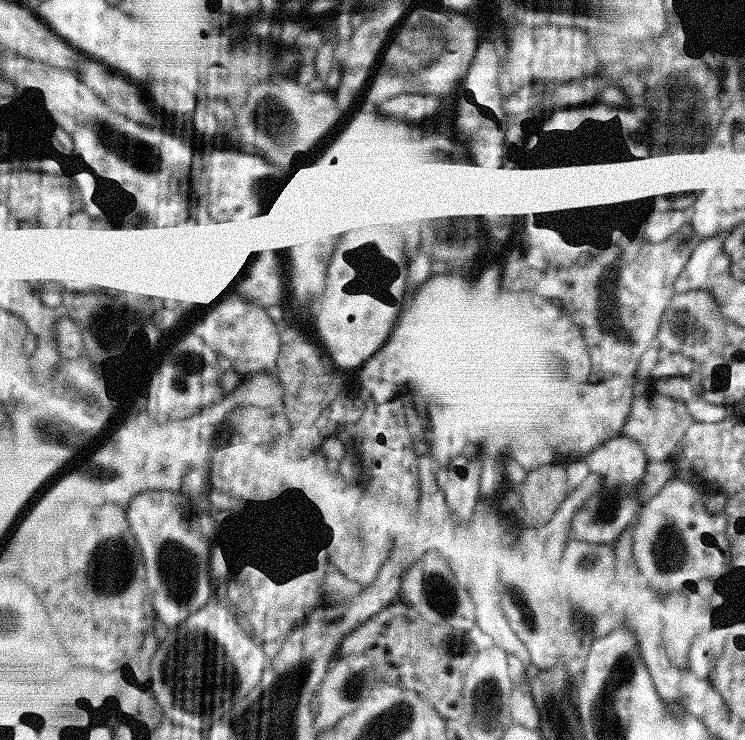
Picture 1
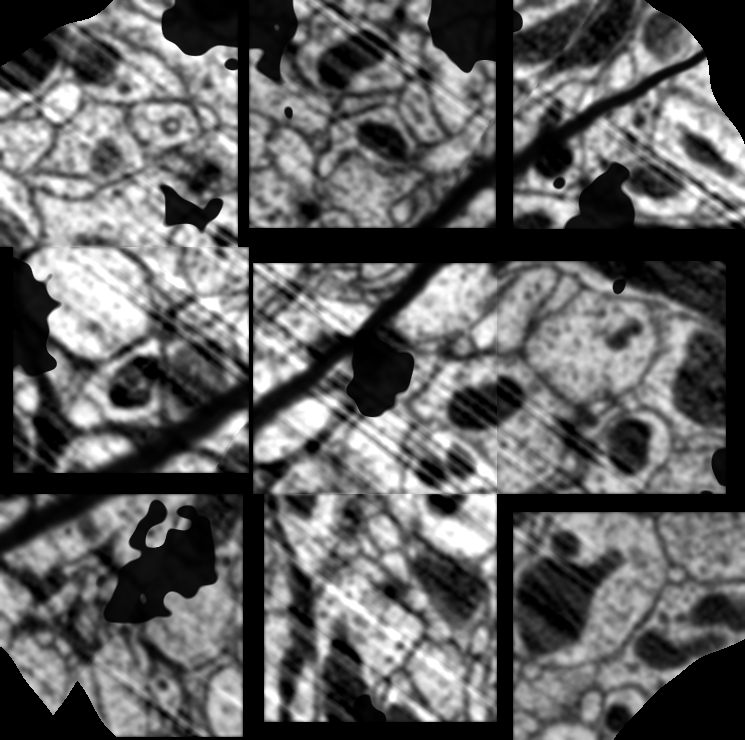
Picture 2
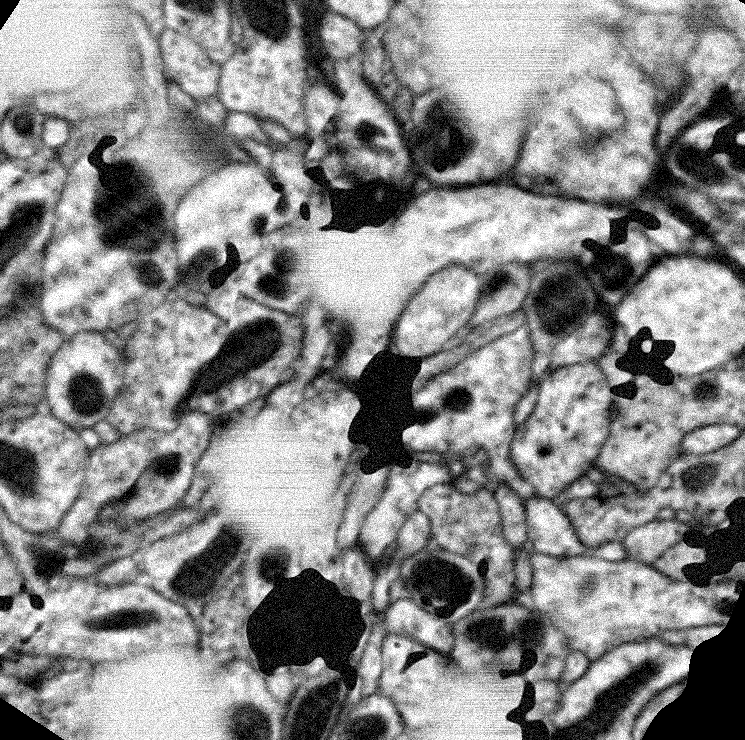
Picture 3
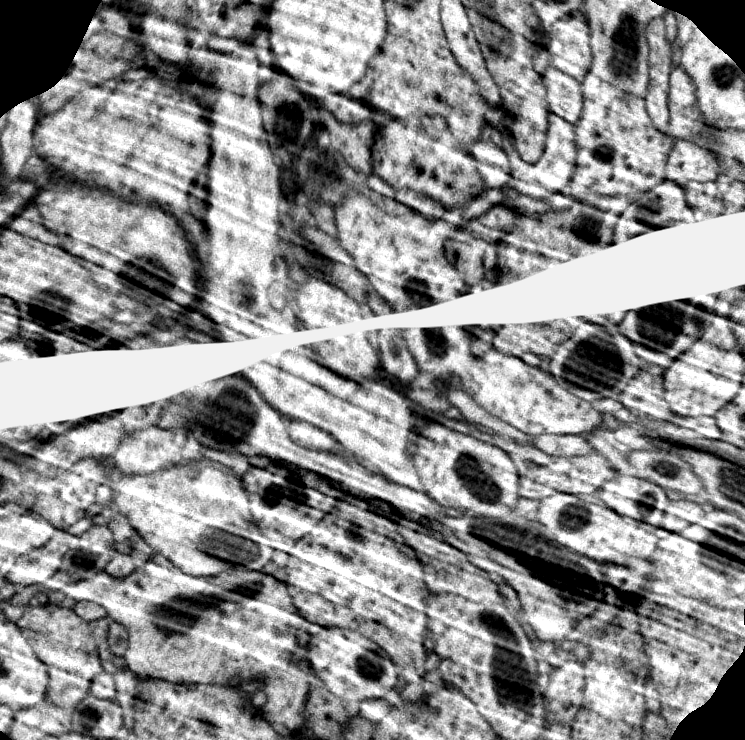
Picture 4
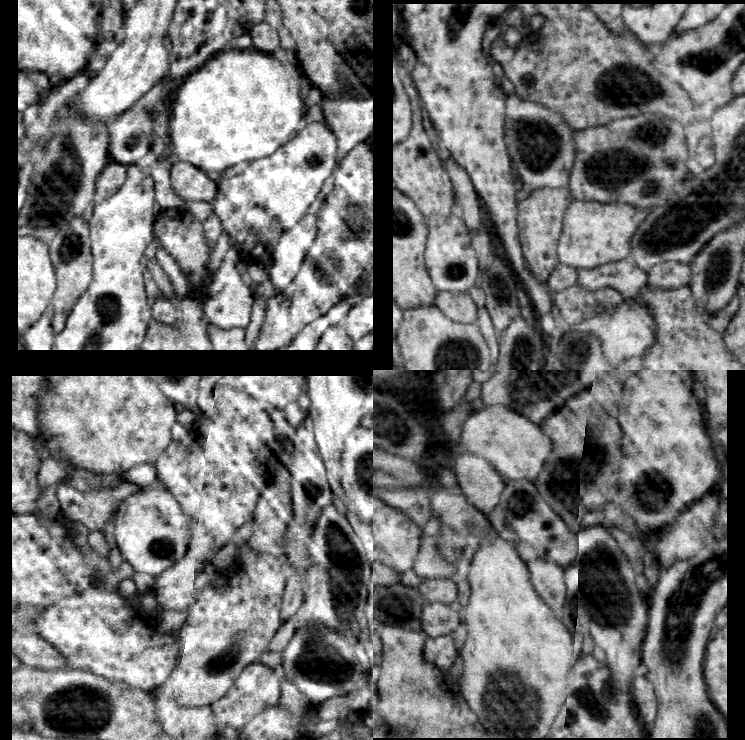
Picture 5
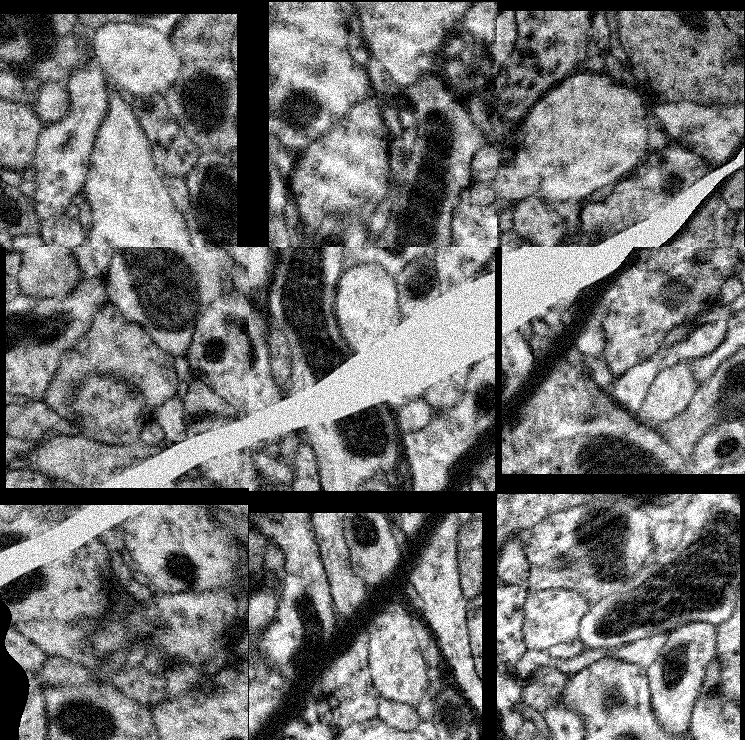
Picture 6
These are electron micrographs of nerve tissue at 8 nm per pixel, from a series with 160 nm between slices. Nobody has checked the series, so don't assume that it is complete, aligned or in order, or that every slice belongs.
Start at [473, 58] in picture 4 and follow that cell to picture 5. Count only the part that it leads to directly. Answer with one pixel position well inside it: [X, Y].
[287, 262]

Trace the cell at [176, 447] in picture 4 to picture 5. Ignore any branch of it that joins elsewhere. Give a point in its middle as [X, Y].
[549, 579]

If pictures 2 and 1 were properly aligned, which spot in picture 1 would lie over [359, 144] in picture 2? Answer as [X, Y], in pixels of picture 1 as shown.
[584, 498]

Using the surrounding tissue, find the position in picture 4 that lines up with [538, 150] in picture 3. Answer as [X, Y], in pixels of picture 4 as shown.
[172, 191]

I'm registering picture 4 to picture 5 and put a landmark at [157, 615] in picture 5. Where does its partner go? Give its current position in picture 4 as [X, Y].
[422, 710]

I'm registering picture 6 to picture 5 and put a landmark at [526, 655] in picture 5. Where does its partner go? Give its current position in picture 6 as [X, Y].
[175, 251]

